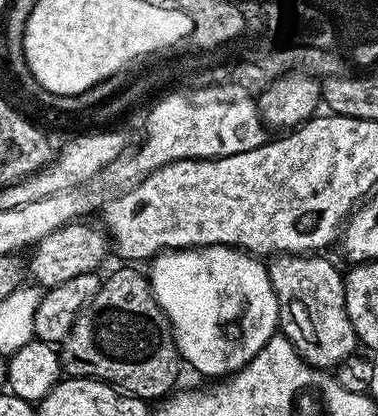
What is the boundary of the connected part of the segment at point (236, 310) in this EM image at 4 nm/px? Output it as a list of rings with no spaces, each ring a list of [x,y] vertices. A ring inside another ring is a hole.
[[[202,245],[199,249],[174,249],[158,253],[151,265],[152,273],[150,272],[150,280],[152,290],[162,307],[162,311],[168,316],[169,323],[172,324],[172,334],[176,340],[180,356],[187,364],[189,361],[202,376],[216,377],[212,379],[224,379],[233,373],[237,373],[243,365],[250,363],[250,359],[254,359],[254,355],[258,355],[258,351],[262,351],[262,347],[266,347],[266,343],[271,337],[277,336],[280,323],[278,299],[274,295],[274,287],[268,274],[268,266],[259,256],[246,253],[242,249],[234,249],[231,245]]]

